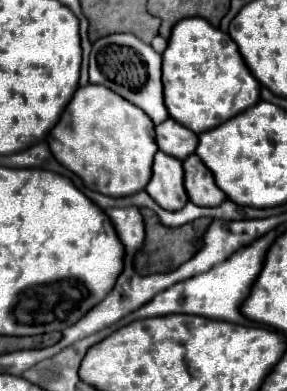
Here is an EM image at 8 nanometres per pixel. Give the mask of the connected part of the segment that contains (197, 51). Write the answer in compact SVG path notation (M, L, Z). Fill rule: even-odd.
M185 18L179 20L177 26L173 26L169 46L163 52L163 88L169 116L183 126L187 124L185 128L193 130L195 134L221 126L225 120L231 120L233 116L241 114L245 108L251 108L261 100L261 84L245 66L237 44L229 34L211 26L205 18Z

